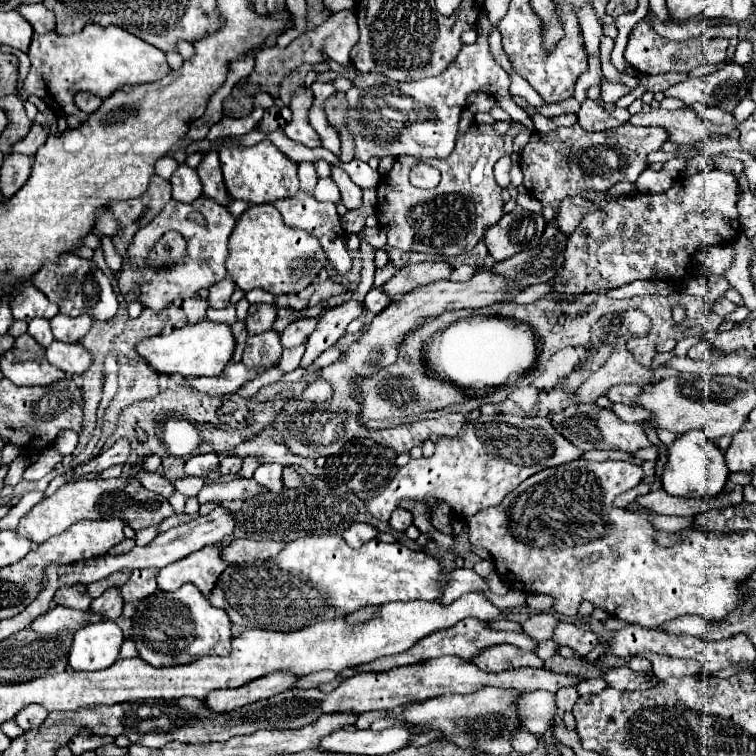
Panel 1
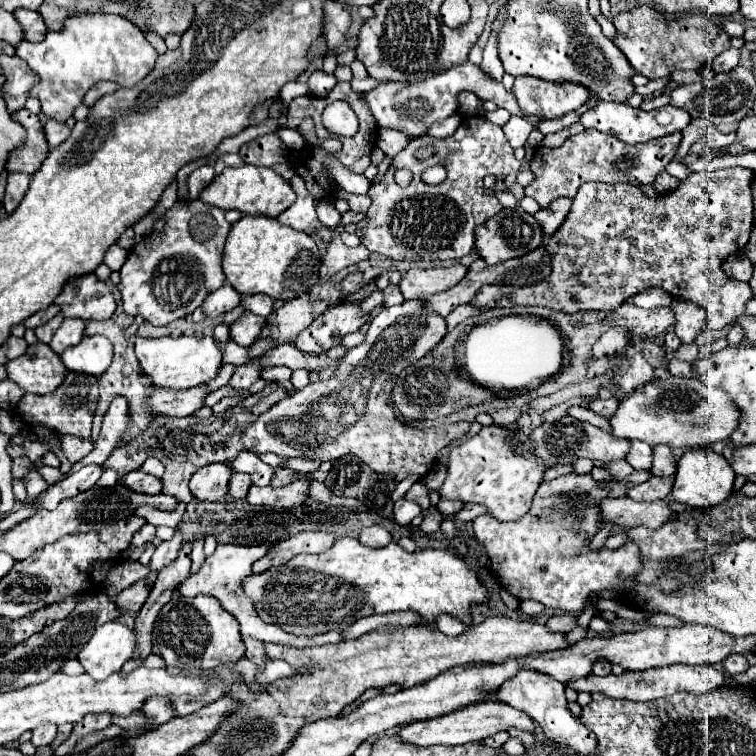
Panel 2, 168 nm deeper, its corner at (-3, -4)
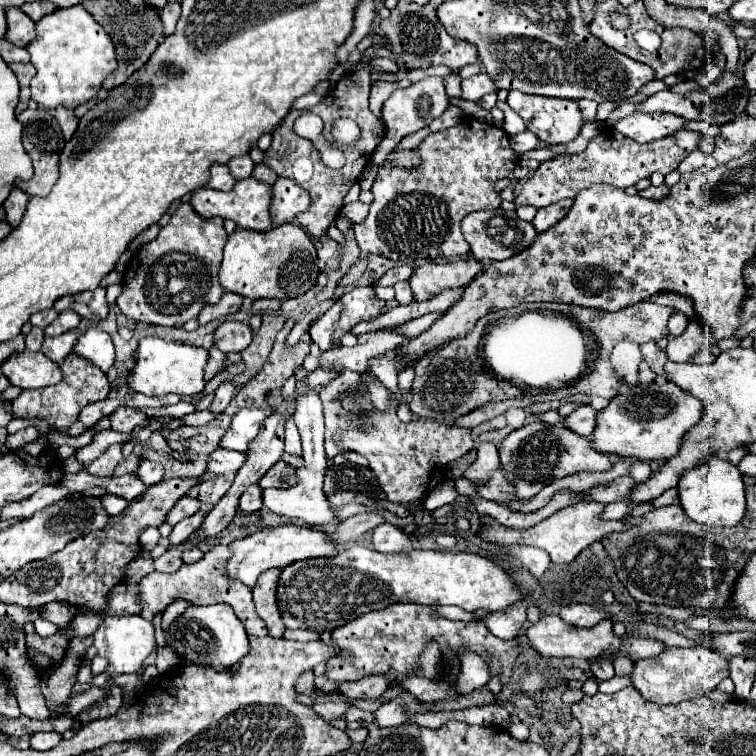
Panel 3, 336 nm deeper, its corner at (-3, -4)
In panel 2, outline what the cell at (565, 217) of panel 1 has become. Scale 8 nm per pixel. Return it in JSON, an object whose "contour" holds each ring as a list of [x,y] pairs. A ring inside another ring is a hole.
{"contour":[[[561,197],[561,199],[553,201],[553,205],[549,205],[547,209],[537,211],[535,219],[541,221],[541,227],[543,227],[545,235],[553,235],[563,225],[569,209],[571,209],[571,199]]]}

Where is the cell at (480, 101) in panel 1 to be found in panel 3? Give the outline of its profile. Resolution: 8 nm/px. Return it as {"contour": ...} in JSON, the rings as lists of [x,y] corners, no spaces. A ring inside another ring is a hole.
{"contour":[[[457,73],[447,75],[443,81],[445,81],[447,95],[451,95],[451,97],[459,97],[461,95],[461,77]]]}

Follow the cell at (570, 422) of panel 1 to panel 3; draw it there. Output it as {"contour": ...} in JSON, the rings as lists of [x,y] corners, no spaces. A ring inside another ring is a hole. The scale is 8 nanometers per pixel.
{"contour":[[[541,421],[511,431],[499,447],[499,459],[505,477],[513,483],[517,499],[521,501],[531,499],[541,491],[541,487],[557,479],[587,471],[609,471],[613,467],[611,457],[605,453],[597,453],[589,445],[589,439],[577,437],[577,433],[565,429],[565,425],[547,425]]]}

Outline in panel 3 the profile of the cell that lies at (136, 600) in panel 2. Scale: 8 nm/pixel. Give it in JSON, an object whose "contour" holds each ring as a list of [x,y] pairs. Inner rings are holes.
{"contour":[[[217,545],[211,551],[207,551],[203,555],[201,561],[193,563],[193,565],[183,565],[179,571],[167,575],[167,573],[151,573],[149,577],[141,579],[141,617],[151,617],[165,609],[167,605],[175,603],[177,599],[185,599],[189,605],[215,605],[215,603],[229,603],[237,617],[241,617],[241,621],[245,623],[245,629],[249,635],[267,635],[267,627],[263,623],[263,619],[257,615],[255,605],[253,605],[253,597],[251,597],[251,589],[237,581],[237,579],[229,579],[227,577],[227,561],[231,559],[231,549],[227,545]]]}

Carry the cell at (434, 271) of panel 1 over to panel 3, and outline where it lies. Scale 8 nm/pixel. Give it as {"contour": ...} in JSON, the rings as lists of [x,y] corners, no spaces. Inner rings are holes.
{"contour":[[[471,257],[463,261],[445,263],[445,265],[429,263],[415,269],[409,283],[417,301],[425,301],[439,295],[445,289],[465,287],[481,269],[483,269],[483,263]]]}

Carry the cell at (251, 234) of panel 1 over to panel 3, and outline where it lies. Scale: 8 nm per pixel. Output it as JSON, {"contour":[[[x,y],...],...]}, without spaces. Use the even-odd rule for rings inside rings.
{"contour":[[[295,223],[273,227],[267,233],[235,229],[223,249],[219,281],[225,291],[249,299],[291,299],[317,283],[317,251],[311,237]]]}

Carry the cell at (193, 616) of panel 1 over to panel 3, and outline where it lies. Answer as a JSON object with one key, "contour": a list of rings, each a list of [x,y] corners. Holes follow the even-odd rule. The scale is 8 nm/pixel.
{"contour":[[[223,603],[209,607],[195,607],[195,605],[187,607],[187,611],[175,621],[171,629],[171,637],[173,637],[171,647],[181,659],[193,661],[197,665],[213,667],[217,671],[229,669],[249,653],[249,639],[241,619],[235,615],[235,611],[229,605]]]}

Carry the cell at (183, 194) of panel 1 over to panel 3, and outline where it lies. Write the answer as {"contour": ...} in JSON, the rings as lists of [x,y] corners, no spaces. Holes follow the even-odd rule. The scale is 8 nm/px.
{"contour":[[[213,165],[211,167],[211,181],[207,183],[207,187],[219,189],[219,191],[231,191],[235,183],[237,183],[237,179],[231,175],[227,165]]]}

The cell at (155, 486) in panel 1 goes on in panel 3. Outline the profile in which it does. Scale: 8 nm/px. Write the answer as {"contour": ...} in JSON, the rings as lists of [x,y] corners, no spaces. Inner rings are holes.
{"contour":[[[123,475],[123,477],[111,477],[107,481],[107,493],[123,497],[127,501],[137,499],[141,493],[145,493],[145,483],[139,481],[137,475]]]}

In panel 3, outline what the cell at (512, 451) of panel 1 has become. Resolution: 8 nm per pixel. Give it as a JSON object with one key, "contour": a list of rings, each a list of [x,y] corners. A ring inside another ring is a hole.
{"contour":[[[497,469],[493,473],[493,477],[491,477],[489,483],[485,483],[481,487],[475,487],[475,489],[479,491],[481,497],[493,499],[493,501],[501,501],[501,503],[505,503],[507,499],[515,497],[515,489],[513,489],[513,485],[509,485],[509,481],[505,481],[501,469]]]}

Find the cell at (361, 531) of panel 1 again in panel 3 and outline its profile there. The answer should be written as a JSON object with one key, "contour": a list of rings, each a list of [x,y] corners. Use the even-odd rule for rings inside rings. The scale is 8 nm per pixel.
{"contour":[[[383,523],[373,529],[373,547],[381,553],[407,553],[409,549],[415,549],[411,539],[391,523]]]}

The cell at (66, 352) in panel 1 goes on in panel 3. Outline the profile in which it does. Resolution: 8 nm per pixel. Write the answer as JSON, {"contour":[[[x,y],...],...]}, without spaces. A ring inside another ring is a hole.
{"contour":[[[91,327],[79,335],[77,345],[75,345],[75,353],[89,359],[93,365],[97,365],[105,373],[115,363],[113,341],[111,341],[109,333],[105,333],[103,329],[97,329],[97,327]]]}

